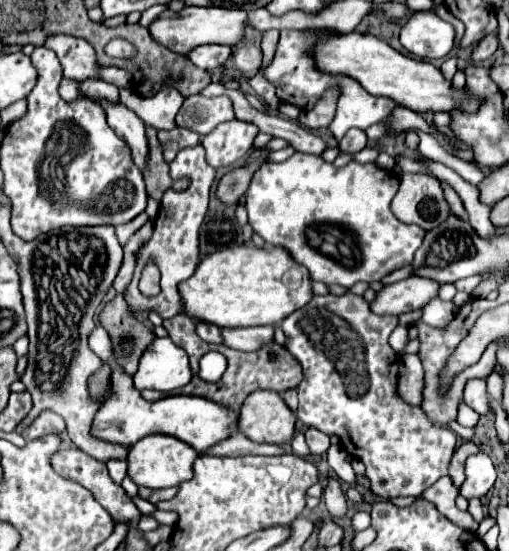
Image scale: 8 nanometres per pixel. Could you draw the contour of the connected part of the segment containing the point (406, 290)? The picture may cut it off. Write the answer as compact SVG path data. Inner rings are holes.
M409 276L375 292L375 300L369 302L369 308L379 316L399 316L405 312L421 310L433 296L437 296L437 290L439 286L435 282L429 282L427 278Z

